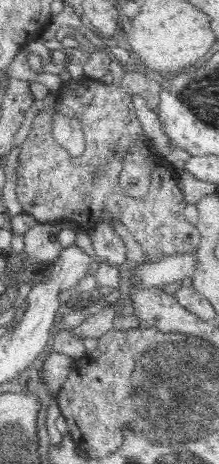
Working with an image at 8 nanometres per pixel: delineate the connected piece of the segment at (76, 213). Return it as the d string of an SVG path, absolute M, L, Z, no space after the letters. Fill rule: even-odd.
M127 73L120 83L107 84L95 78L83 77L76 85L80 87L82 95L77 107L77 90L58 90L54 110L39 111L32 120L28 138L20 143L16 197L22 211L31 214L37 223L56 223L68 219L87 229L99 227L99 223L122 223L139 243L145 263L158 262L165 256L181 255L183 252L196 255L193 252L199 248L201 235L183 213L187 202L177 182L179 170L173 164L160 155L152 159L150 190L143 197L125 194L117 177L128 145L135 143L135 139L148 139L131 99L141 95L150 111L156 112L163 87L159 83L151 83L147 75ZM72 110L78 115L85 141L85 151L79 157L73 157L52 136L52 116ZM31 137L39 137L41 141L33 141Z

